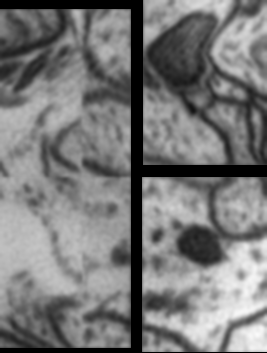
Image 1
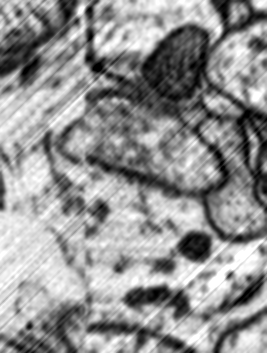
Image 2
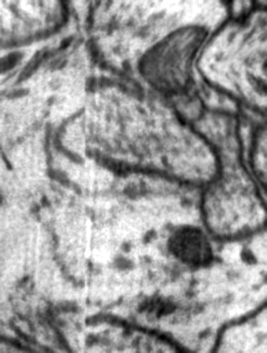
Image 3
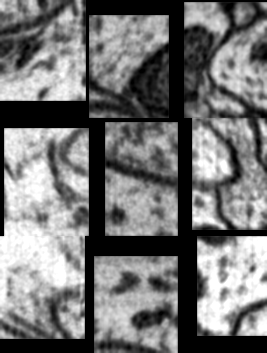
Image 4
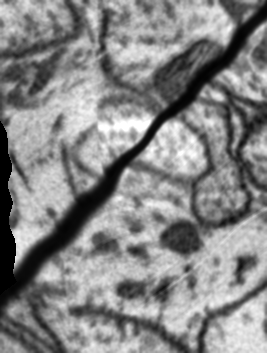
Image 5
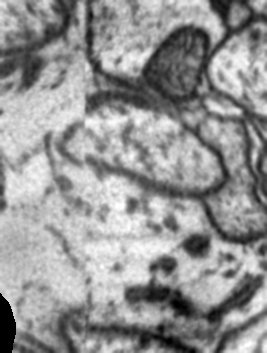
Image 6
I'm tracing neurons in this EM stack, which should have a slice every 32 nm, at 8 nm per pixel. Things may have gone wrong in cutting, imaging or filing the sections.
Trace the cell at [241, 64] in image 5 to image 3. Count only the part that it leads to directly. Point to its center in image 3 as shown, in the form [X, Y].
[240, 58]

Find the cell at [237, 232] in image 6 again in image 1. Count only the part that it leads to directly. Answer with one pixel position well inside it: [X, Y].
[241, 209]

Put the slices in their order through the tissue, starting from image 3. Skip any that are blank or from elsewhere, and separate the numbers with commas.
3, 1, 5, 4, 2, 6

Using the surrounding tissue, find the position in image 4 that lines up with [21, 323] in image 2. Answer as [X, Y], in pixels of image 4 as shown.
[16, 308]

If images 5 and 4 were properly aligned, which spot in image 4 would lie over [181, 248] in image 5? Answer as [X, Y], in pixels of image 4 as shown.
[211, 240]

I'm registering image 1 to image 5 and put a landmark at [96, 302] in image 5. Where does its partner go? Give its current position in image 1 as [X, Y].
[107, 309]

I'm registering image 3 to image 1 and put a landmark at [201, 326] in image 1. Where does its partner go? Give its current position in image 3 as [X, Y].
[193, 327]

